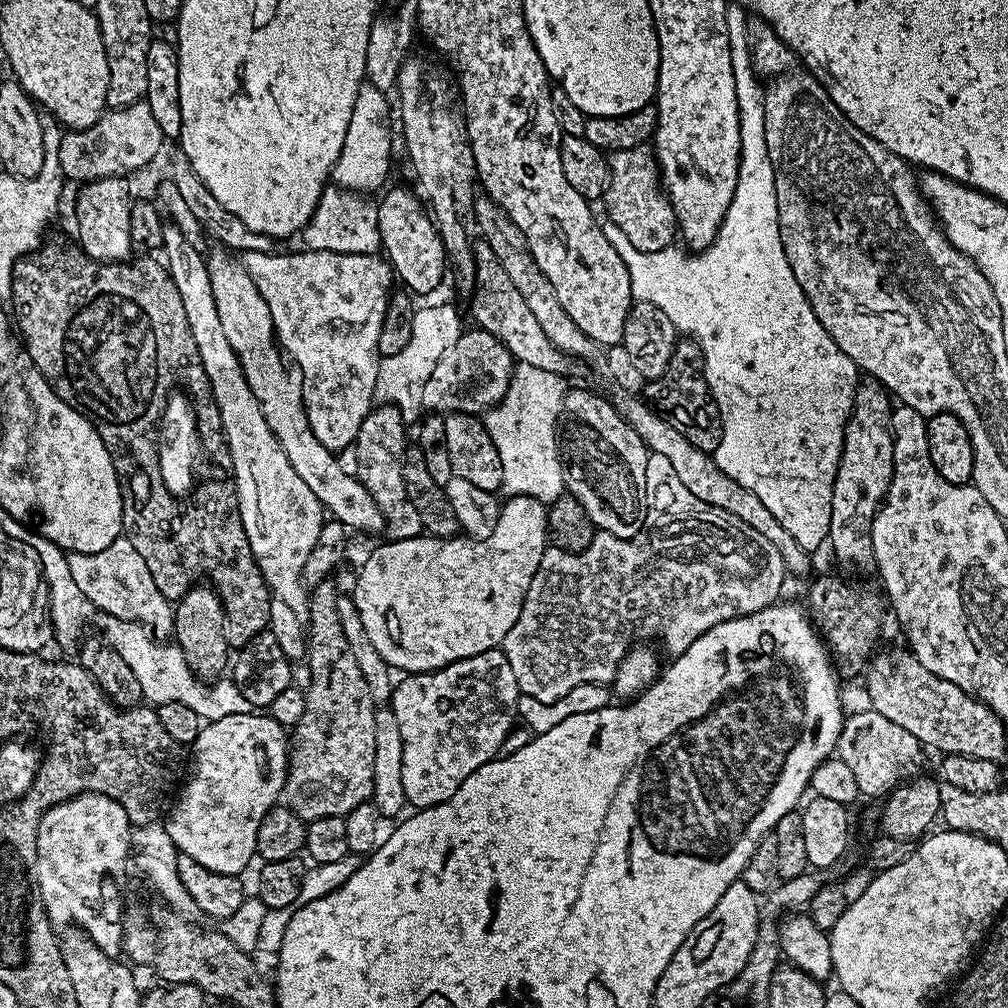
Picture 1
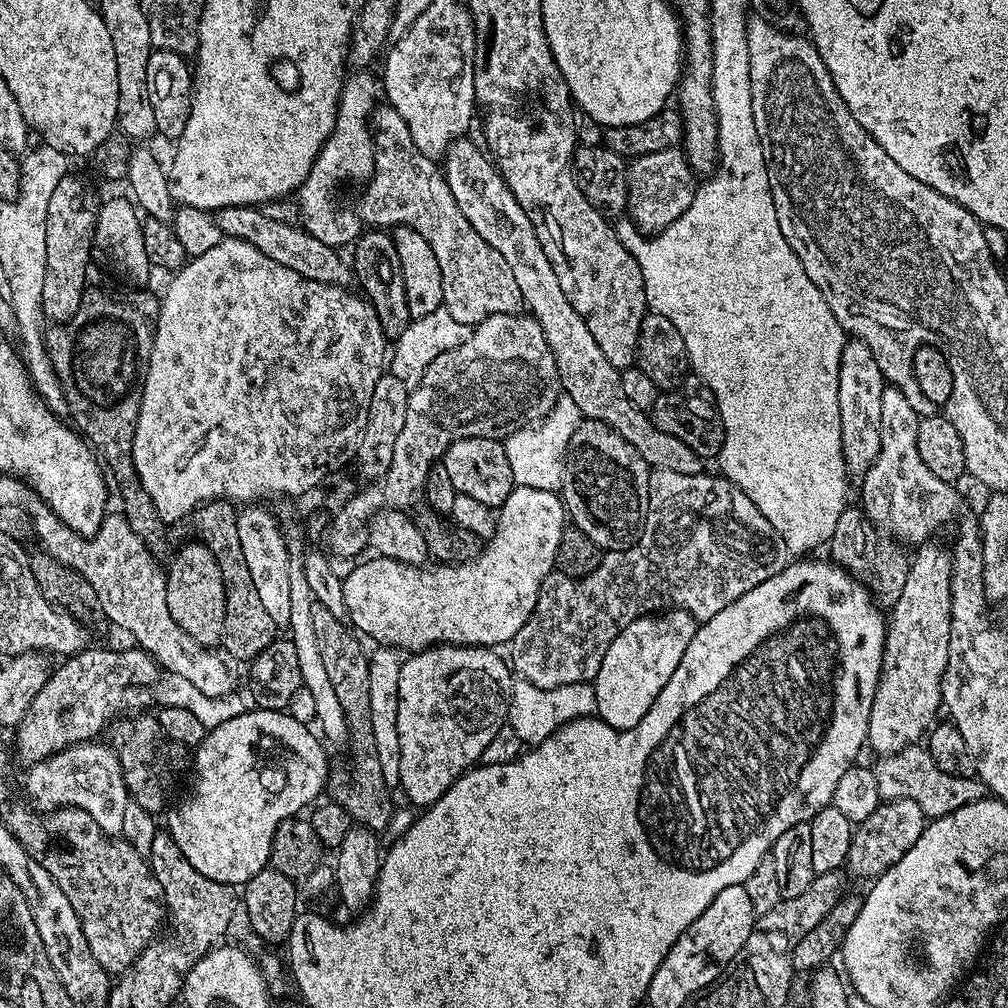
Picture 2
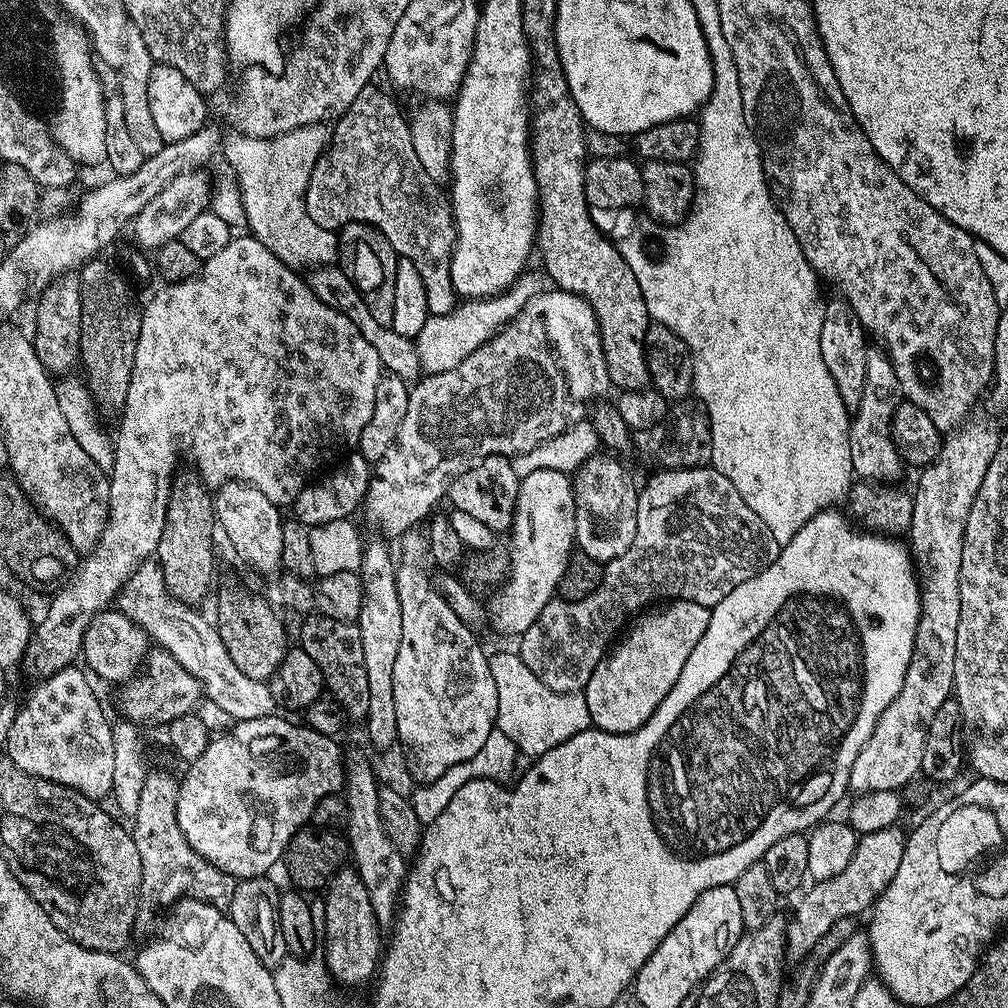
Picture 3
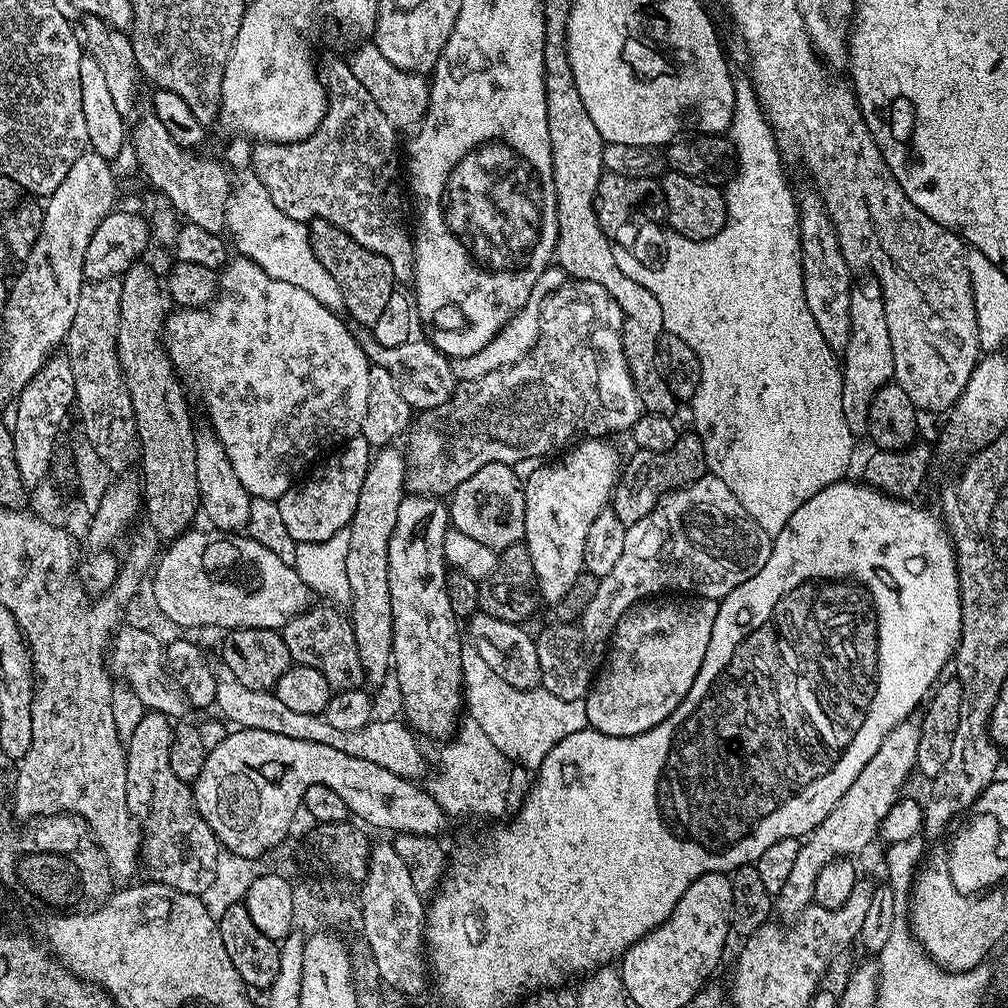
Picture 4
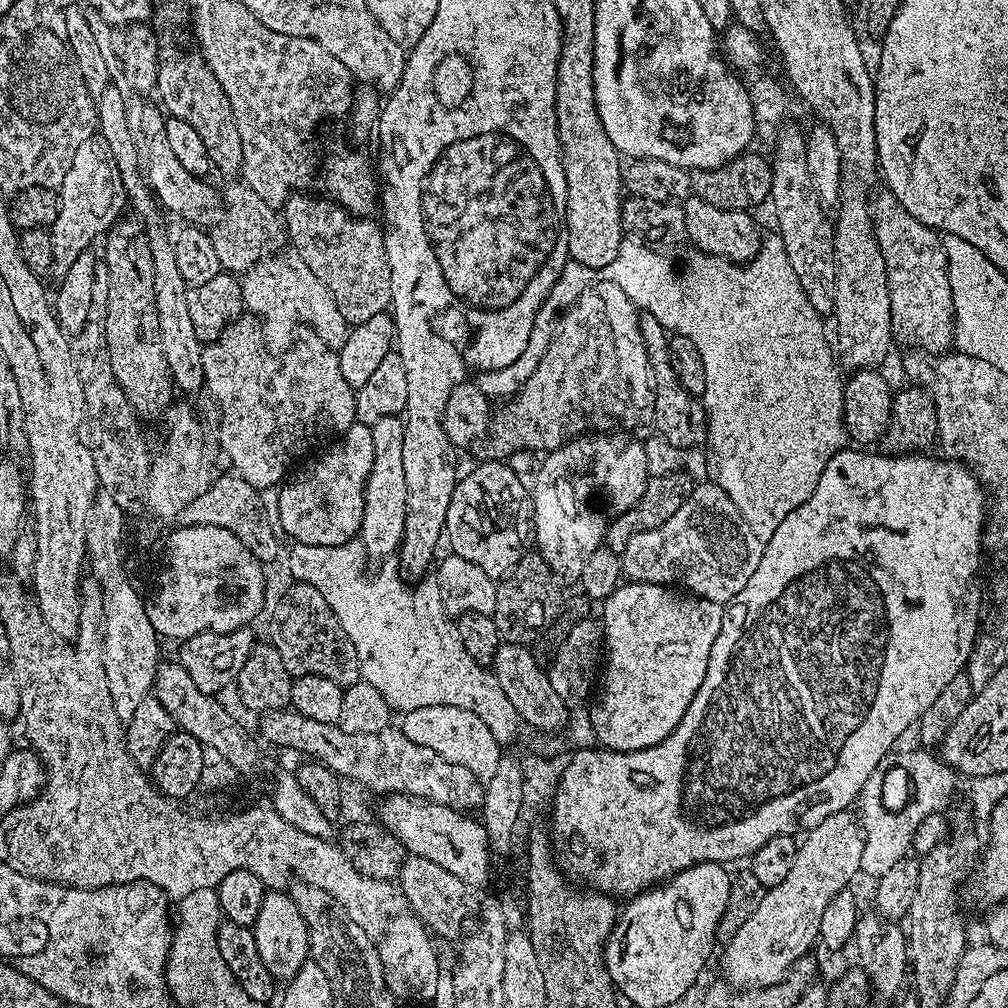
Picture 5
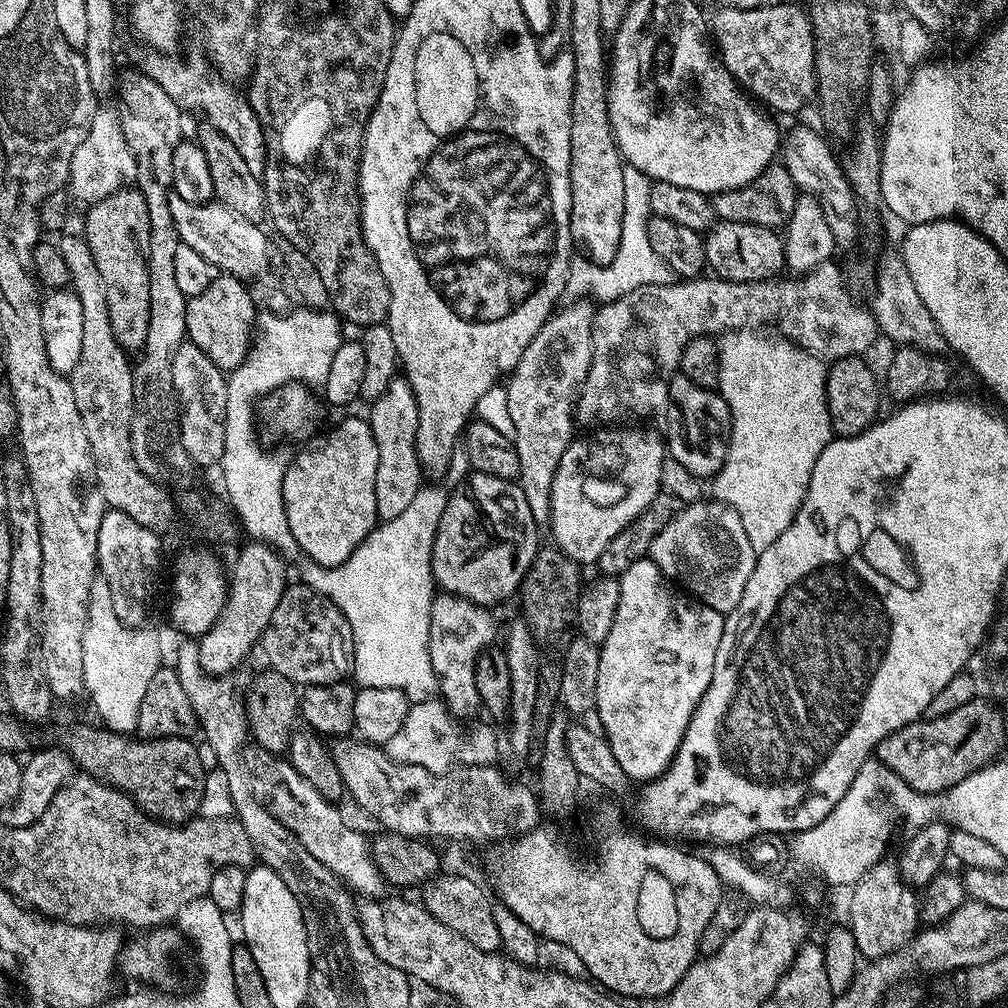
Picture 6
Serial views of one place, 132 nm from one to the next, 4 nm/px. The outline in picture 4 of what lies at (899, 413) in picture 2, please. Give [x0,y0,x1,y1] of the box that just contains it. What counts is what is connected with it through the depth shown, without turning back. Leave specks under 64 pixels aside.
[842,279,896,438]

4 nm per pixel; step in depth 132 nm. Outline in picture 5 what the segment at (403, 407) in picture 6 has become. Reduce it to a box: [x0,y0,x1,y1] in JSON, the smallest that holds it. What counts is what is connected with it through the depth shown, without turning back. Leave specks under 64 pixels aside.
[358,416,406,561]

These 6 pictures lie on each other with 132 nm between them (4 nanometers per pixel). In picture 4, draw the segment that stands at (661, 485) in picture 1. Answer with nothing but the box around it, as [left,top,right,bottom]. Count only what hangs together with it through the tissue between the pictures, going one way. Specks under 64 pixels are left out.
[535,474,773,700]

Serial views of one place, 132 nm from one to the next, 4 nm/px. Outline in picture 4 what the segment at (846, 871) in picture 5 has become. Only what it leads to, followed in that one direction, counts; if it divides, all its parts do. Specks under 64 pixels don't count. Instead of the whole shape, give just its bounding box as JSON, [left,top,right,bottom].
[774,718,920,918]

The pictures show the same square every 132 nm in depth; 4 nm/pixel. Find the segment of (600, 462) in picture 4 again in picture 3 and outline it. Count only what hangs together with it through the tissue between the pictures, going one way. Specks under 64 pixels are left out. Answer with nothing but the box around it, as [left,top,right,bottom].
[486,470,576,638]

